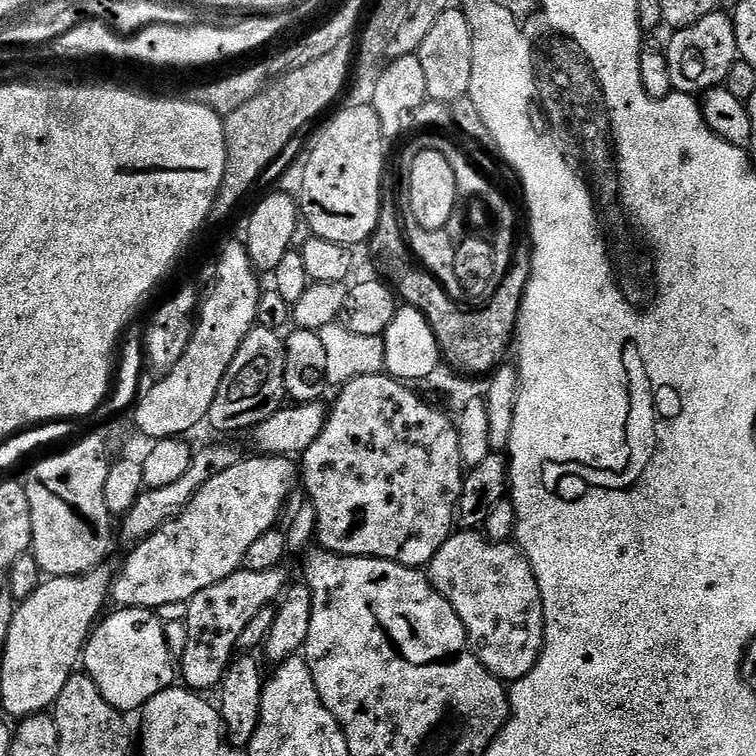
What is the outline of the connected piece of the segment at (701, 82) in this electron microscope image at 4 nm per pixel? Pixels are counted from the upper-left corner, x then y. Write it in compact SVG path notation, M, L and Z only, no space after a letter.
M724 10L711 12L706 18L685 28L675 29L668 40L666 55L670 66L673 89L689 94L703 94L710 88L721 87L730 70L738 63L736 25L733 17Z

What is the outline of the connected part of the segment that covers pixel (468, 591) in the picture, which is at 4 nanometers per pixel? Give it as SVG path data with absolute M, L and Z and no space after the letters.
M460 530L434 554L426 571L438 594L442 594L446 602L454 606L458 618L462 618L469 645L484 669L501 682L515 682L530 674L544 645L544 607L534 570L519 547L508 542L493 542L476 530Z

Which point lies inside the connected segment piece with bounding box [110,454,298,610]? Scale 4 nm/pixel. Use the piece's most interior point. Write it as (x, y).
(207, 541)

